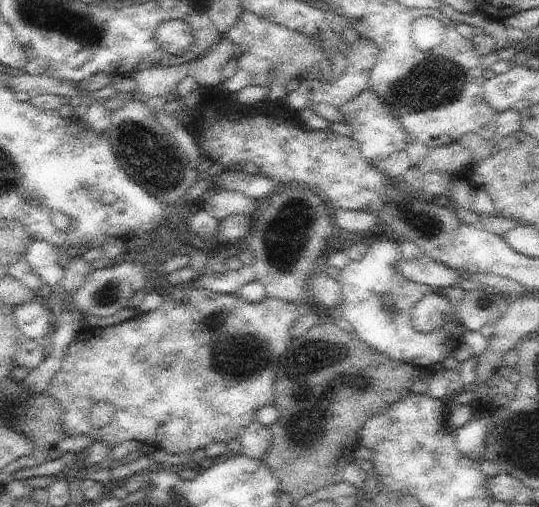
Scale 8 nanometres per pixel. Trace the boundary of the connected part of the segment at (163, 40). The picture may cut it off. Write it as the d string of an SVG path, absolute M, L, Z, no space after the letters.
M170 19L163 21L155 35L161 51L174 56L182 56L195 43L195 35L189 23L183 20Z

